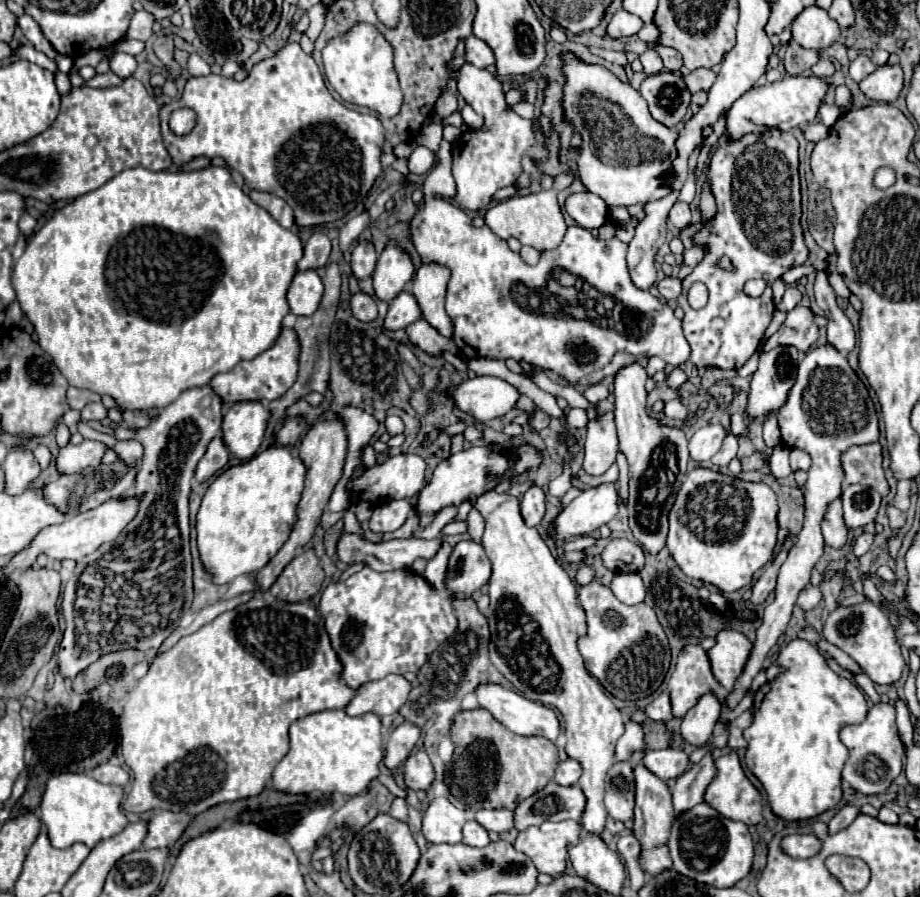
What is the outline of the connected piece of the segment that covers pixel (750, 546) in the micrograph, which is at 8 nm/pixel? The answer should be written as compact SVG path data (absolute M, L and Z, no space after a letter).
M695 467L687 473L675 505L669 513L667 549L681 571L703 583L711 583L723 593L737 591L751 583L753 573L771 561L773 547L777 543L777 501L775 493L765 483L741 481L705 467Z

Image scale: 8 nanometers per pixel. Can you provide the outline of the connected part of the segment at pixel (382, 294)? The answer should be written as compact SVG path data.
M389 243L381 253L375 273L373 273L373 289L375 295L389 303L393 301L413 277L415 267L407 253L403 253L395 243Z

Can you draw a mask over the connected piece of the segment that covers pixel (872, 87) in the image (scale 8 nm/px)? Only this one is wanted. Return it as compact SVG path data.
M881 65L859 87L871 101L895 101L903 89L903 71L899 65Z

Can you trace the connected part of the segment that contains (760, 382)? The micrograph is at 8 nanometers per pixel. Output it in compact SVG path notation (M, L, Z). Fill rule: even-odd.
M779 345L761 353L759 369L751 377L747 403L749 417L765 417L785 403L797 377L797 357L799 351L791 345Z

